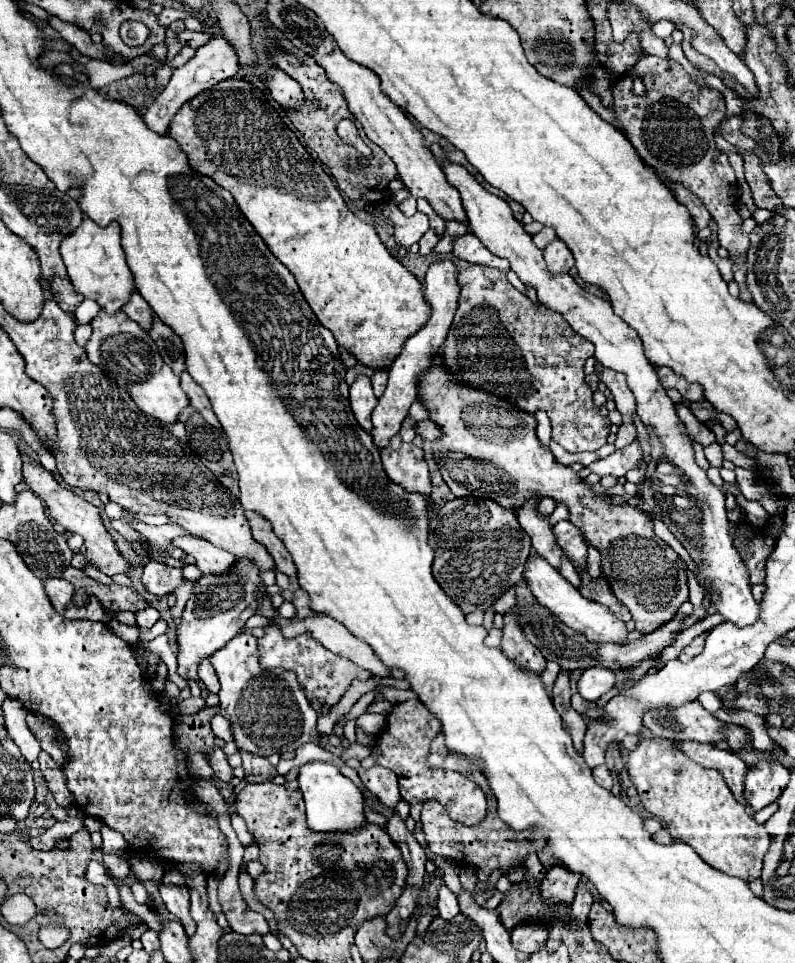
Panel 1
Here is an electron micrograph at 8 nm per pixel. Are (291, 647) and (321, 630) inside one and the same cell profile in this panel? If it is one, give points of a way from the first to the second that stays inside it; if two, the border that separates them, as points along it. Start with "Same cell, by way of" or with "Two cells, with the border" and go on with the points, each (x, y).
Two cells, with the border (283, 630), (283, 635), (286, 638), (295, 638), (303, 633), (311, 632), (311, 635), (328, 649)

